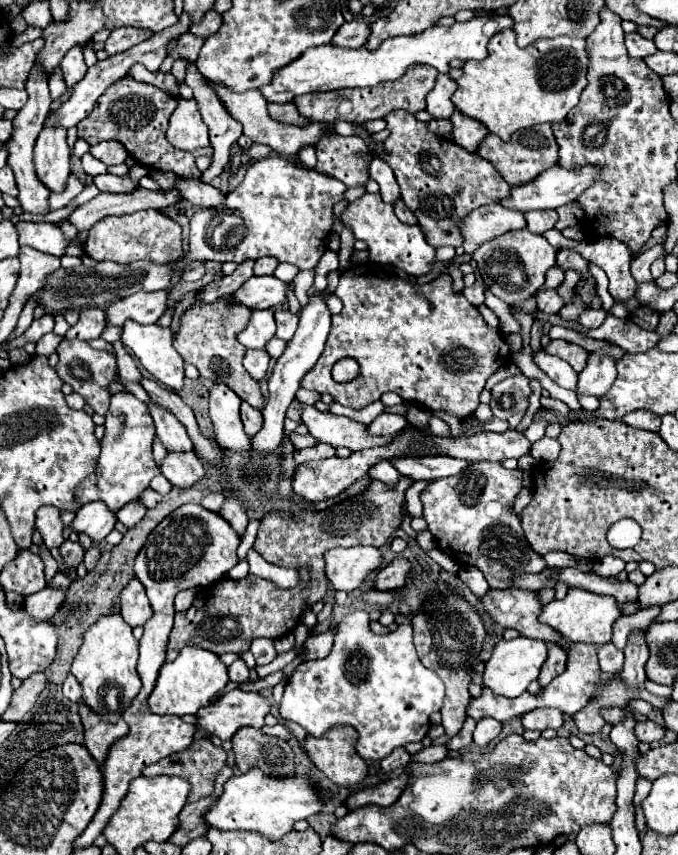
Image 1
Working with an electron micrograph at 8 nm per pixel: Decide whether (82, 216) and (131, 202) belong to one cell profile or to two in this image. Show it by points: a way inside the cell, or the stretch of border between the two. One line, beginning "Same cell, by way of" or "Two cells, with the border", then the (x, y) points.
Same cell, by way of (90, 208), (126, 200)

